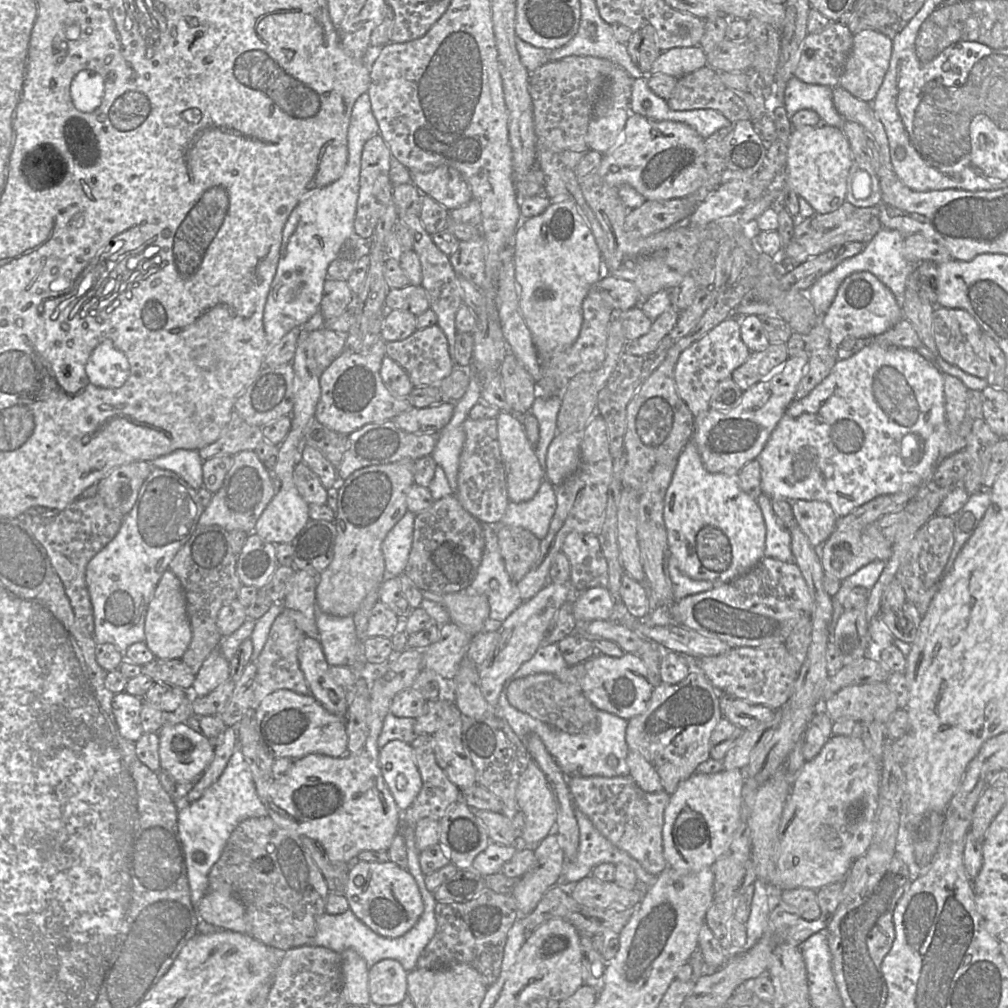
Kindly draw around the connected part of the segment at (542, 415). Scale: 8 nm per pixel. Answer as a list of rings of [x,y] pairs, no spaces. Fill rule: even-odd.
[[[538,395],[529,410],[529,413],[538,421],[539,439],[534,446],[536,456],[544,471],[546,469],[548,447],[554,437],[558,434],[557,416],[560,406],[560,396],[544,397]]]

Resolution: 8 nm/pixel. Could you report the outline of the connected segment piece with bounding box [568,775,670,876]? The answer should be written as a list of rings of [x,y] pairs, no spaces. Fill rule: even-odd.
[[[629,775],[617,777],[602,776],[573,776],[568,778],[568,785],[574,805],[594,825],[594,827],[614,846],[625,851],[635,859],[648,873],[658,876],[667,867],[664,857],[662,829],[664,824],[664,811],[669,802],[670,795],[664,790],[649,793],[643,791]]]

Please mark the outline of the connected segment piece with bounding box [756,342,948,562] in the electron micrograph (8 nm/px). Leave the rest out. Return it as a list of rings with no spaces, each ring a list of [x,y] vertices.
[[[873,342],[863,347],[848,358],[838,359],[828,376],[802,399],[793,400],[784,412],[776,428],[771,433],[764,448],[757,457],[761,468],[761,488],[763,494],[756,501],[761,509],[766,527],[764,557],[782,562],[793,562],[790,547],[790,534],[784,527],[772,508],[772,499],[797,501],[817,500],[827,502],[842,518],[865,503],[886,494],[894,494],[908,488],[923,488],[929,484],[938,464],[940,454],[943,454],[945,443],[948,443],[948,427],[946,421],[944,374],[916,350],[903,347],[883,346]]]

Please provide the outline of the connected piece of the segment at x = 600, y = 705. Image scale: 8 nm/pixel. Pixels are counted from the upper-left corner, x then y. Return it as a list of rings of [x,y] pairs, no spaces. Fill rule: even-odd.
[[[596,653],[584,663],[585,673],[580,686],[585,697],[597,709],[630,720],[641,714],[651,698],[653,686],[647,678],[647,668],[635,653],[625,653],[621,657]]]

